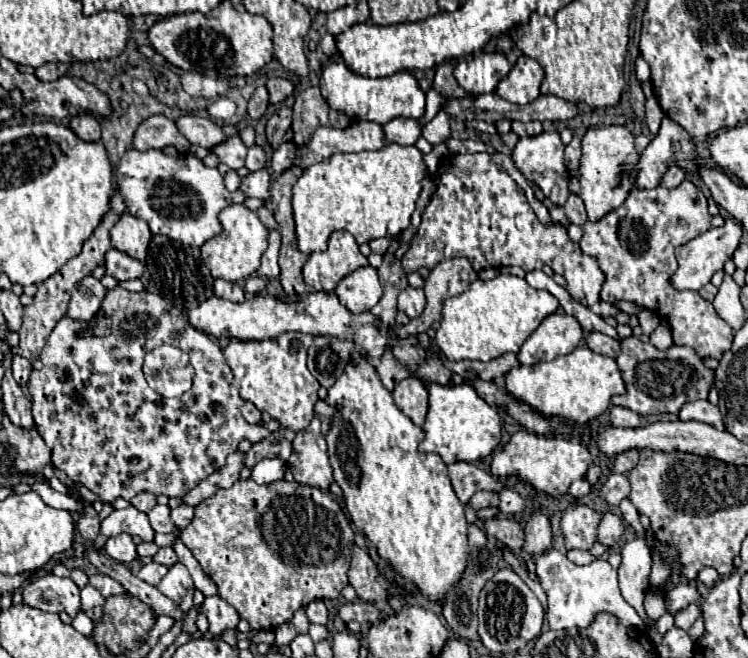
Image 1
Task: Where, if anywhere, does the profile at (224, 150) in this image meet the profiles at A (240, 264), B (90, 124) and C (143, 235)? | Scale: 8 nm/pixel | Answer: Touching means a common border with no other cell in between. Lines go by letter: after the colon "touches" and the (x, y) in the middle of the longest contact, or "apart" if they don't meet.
A: apart
B: apart
C: apart

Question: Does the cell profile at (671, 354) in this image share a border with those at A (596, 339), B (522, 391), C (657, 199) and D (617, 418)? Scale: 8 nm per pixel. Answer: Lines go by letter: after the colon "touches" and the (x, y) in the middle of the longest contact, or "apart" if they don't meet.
A: touches (620, 350)
B: touches (622, 380)
C: touches (690, 348)
D: touches (627, 408)

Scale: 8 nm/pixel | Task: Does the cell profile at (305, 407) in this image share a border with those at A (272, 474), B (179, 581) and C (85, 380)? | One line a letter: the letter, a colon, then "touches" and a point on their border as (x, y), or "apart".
A: apart
B: apart
C: touches (232, 375)

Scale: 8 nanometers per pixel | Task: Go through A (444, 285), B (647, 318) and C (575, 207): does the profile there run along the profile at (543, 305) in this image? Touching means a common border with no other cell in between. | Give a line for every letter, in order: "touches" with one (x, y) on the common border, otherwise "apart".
A: touches (454, 296)
B: apart
C: apart

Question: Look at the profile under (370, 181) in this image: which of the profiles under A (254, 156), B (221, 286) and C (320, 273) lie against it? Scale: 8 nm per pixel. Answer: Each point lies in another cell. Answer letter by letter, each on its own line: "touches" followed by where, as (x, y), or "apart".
A: apart
B: apart
C: touches (330, 235)

